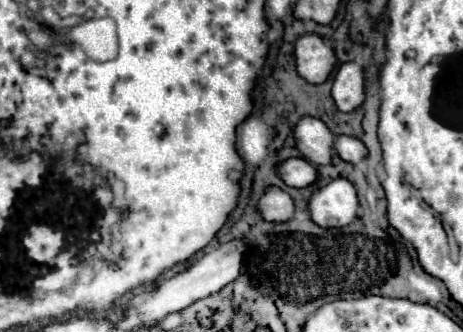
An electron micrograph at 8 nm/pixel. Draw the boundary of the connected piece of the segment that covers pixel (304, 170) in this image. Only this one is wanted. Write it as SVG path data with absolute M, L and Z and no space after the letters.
M286 159L276 167L276 171L290 187L308 187L316 181L316 169L306 159Z

